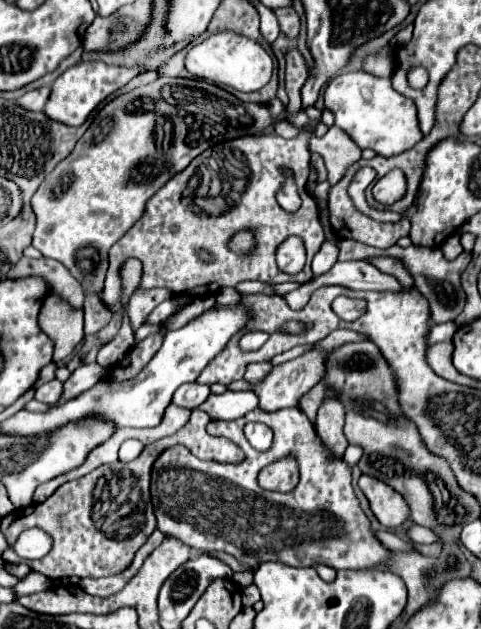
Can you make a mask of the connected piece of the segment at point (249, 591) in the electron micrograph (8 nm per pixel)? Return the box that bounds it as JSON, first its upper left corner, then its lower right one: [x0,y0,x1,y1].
[241,584,261,606]

